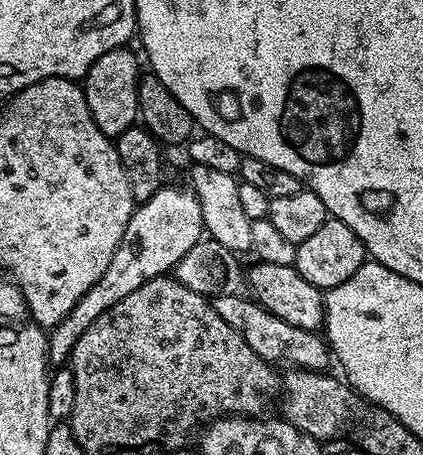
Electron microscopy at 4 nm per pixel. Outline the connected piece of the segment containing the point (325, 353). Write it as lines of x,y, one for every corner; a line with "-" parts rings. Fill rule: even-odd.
216,296
212,300
215,313
259,353
259,357
264,359
270,365
277,363
289,363
290,368
300,369
302,371
319,371
324,372
328,363
331,363
331,348
324,338
317,331
308,331
299,329
299,325
287,325
283,317
275,317
266,307
262,307
256,299
252,297
231,297

